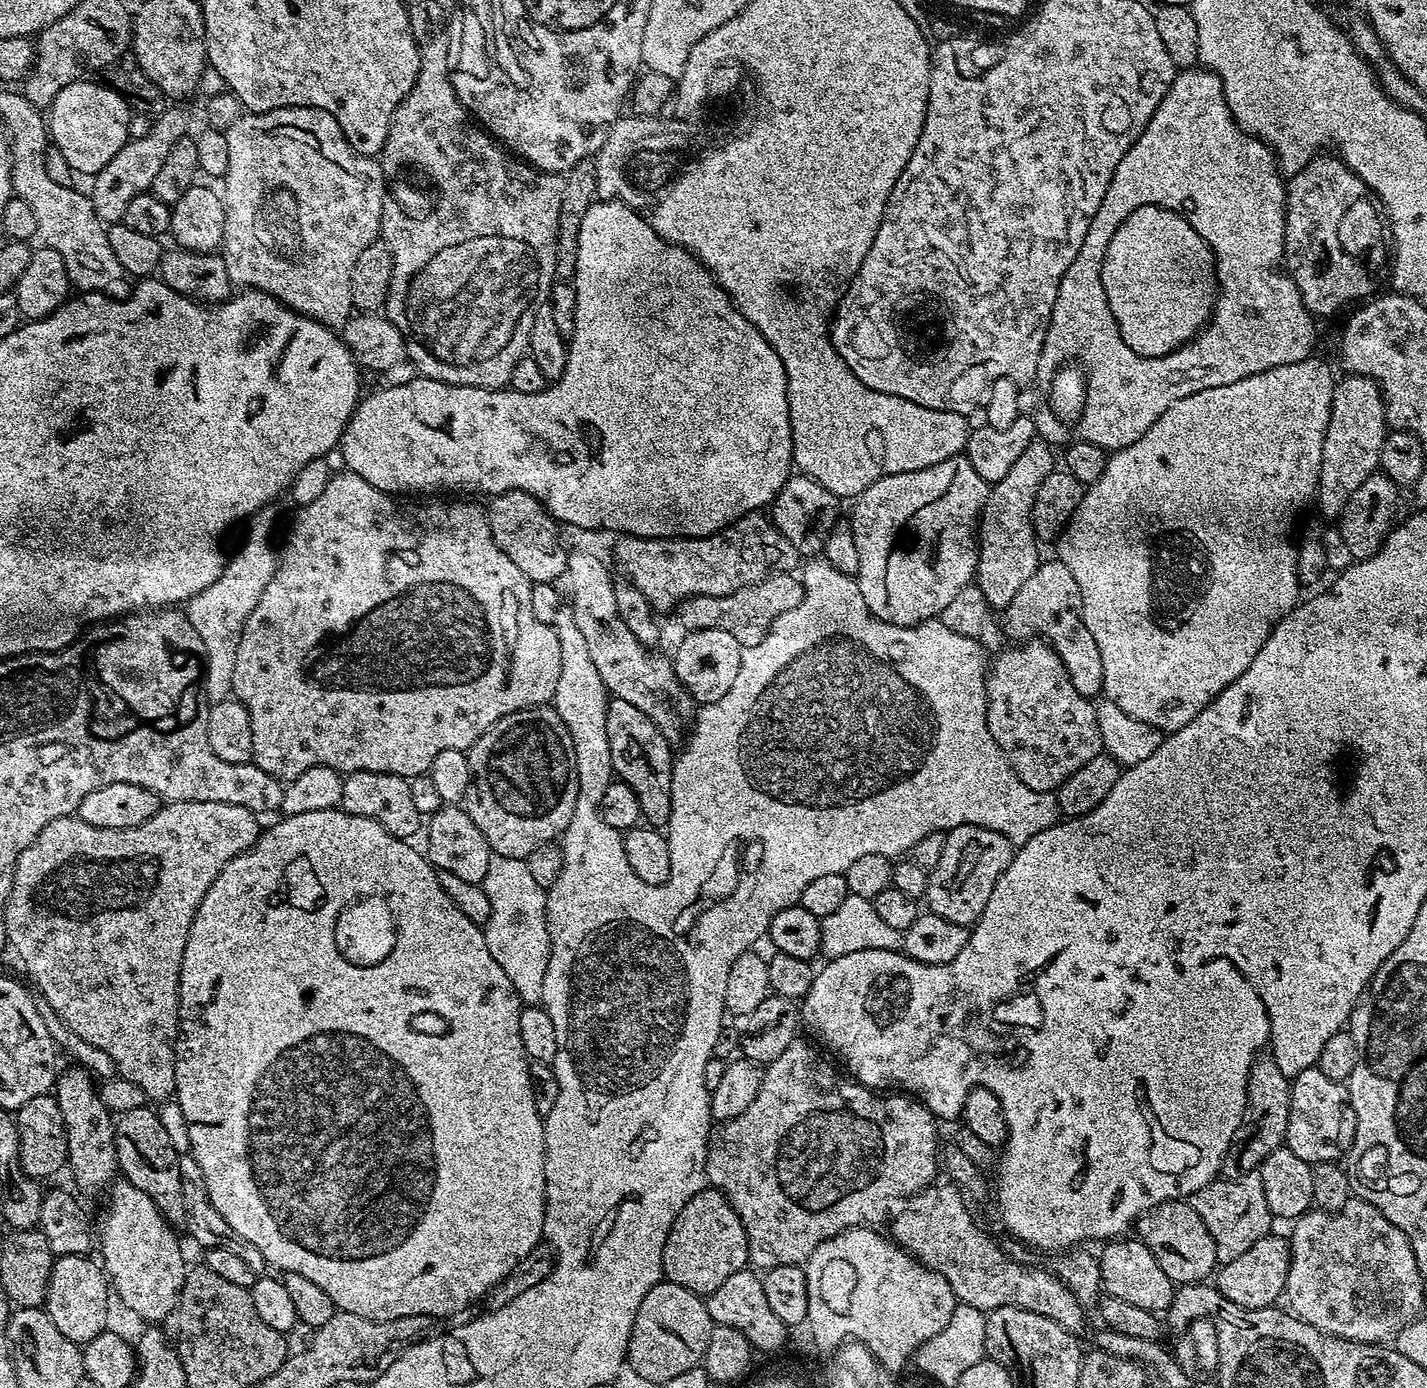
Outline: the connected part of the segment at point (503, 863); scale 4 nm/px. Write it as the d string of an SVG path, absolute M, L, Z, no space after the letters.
M495 854L490 858L483 883L486 898L490 898L490 918L483 925L490 955L502 966L506 978L514 986L525 1005L540 1004L542 982L550 962L550 930L546 926L546 889L530 874L527 860L506 858Z

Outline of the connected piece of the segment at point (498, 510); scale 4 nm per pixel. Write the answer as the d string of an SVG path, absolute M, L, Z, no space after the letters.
M514 490L491 497L490 503L492 505L487 505L486 511L492 537L506 558L510 558L510 562L514 562L514 566L518 566L518 570L522 570L522 574L535 583L551 584L559 581L559 576L561 579L568 570L569 549L564 548L560 541L558 521L544 509L542 502L522 490Z

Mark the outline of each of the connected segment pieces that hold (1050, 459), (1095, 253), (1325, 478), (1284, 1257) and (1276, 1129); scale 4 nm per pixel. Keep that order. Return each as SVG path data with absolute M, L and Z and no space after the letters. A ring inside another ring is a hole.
M1037 438L1022 450L1018 457L1018 462L1006 473L1006 478L1002 478L997 484L991 485L988 490L988 497L984 503L984 509L980 512L978 521L978 551L976 554L976 575L974 583L982 590L986 598L989 609L1002 610L1022 590L1022 586L1030 579L1030 574L1042 562L1042 555L1036 549L1038 539L1035 530L1032 528L1032 511L1035 506L1036 495L1039 488L1050 473L1058 468L1058 456L1055 456L1053 445L1043 438Z
M1203 66L1177 71L1170 90L1166 90L1158 110L1154 110L1150 122L1146 122L1146 130L1142 130L1142 134L1130 146L1130 150L1124 155L1122 162L1118 162L1118 170L1114 170L1114 178L1110 182L1110 186L1106 186L1106 194L1102 194L1102 206L1098 206L1098 214L1094 214L1094 218L1090 222L1090 230L1086 230L1082 250L1078 250L1074 262L1070 262L1070 270L1066 270L1066 274L1062 274L1062 282L1058 286L1058 298L1054 298L1050 326L1046 330L1046 338L1040 351L1041 373L1052 374L1056 369L1063 368L1065 364L1075 362L1083 368L1084 375L1088 378L1084 416L1078 425L1078 431L1080 431L1078 436L1081 441L1093 443L1094 446L1105 450L1125 448L1138 442L1142 438L1142 434L1146 434L1146 430L1150 430L1150 426L1154 426L1154 422L1158 422L1158 418L1162 418L1162 414L1166 414L1166 410L1170 406L1174 406L1176 400L1186 398L1190 394L1198 394L1198 390L1210 390L1214 386L1230 386L1230 382L1242 382L1242 378L1250 378L1250 374L1262 374L1274 366L1286 366L1290 362L1306 360L1313 355L1312 343L1316 340L1317 321L1302 302L1302 294L1298 290L1298 286L1291 276L1285 274L1281 268L1284 259L1284 235L1286 234L1286 210L1288 209L1284 204L1285 195L1286 180L1276 163L1276 153L1264 141L1247 135L1238 127L1236 121L1232 119L1232 112L1228 109L1222 82L1216 77L1215 72L1209 72ZM1151 204L1179 212L1190 222L1190 226L1194 226L1194 230L1198 230L1198 234L1202 234L1202 238L1210 245L1213 254L1216 255L1216 278L1218 281L1218 295L1216 306L1212 310L1212 319L1204 325L1204 329L1197 334L1195 340L1174 350L1169 356L1159 356L1158 358L1146 358L1134 354L1134 350L1130 350L1130 346L1126 346L1126 342L1122 342L1120 331L1113 321L1112 311L1104 297L1102 278L1100 277L1106 246L1110 246L1110 238L1114 238L1118 226L1122 226L1122 222L1130 214L1134 214L1134 210L1138 210L1138 206L1150 206Z
M1348 374L1337 383L1332 395L1330 406L1330 422L1326 426L1326 438L1322 442L1322 466L1320 467L1320 482L1318 485L1318 501L1324 512L1332 511L1338 514L1346 506L1350 494L1376 473L1380 466L1380 455L1384 439L1390 431L1386 410L1384 409L1384 395L1380 392L1380 385L1371 376Z
M1269 1234L1258 1238L1246 1254L1234 1258L1234 1262L1220 1264L1214 1276L1214 1287L1230 1302L1239 1308L1271 1308L1276 1300L1285 1295L1284 1287L1290 1274L1290 1258L1292 1250L1287 1239L1277 1234Z
M1260 1054L1252 1061L1252 1069L1248 1075L1248 1104L1244 1107L1244 1121L1232 1139L1228 1153L1224 1156L1224 1164L1219 1175L1225 1180L1233 1180L1247 1172L1259 1169L1262 1161L1275 1148L1285 1143L1286 1126L1290 1122L1290 1094L1292 1086L1290 1078L1282 1074L1271 1055Z

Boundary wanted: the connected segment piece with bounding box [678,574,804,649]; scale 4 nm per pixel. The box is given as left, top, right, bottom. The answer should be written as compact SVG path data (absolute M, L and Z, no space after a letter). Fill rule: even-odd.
M792 574L771 575L754 586L742 586L742 590L734 590L734 594L717 596L707 602L697 602L695 599L683 601L678 608L680 624L688 632L726 630L726 634L734 634L734 638L738 638L741 649L758 646L778 614L786 614L786 610L794 610L798 602L802 602L804 586L794 577ZM711 612L716 612L713 620Z

